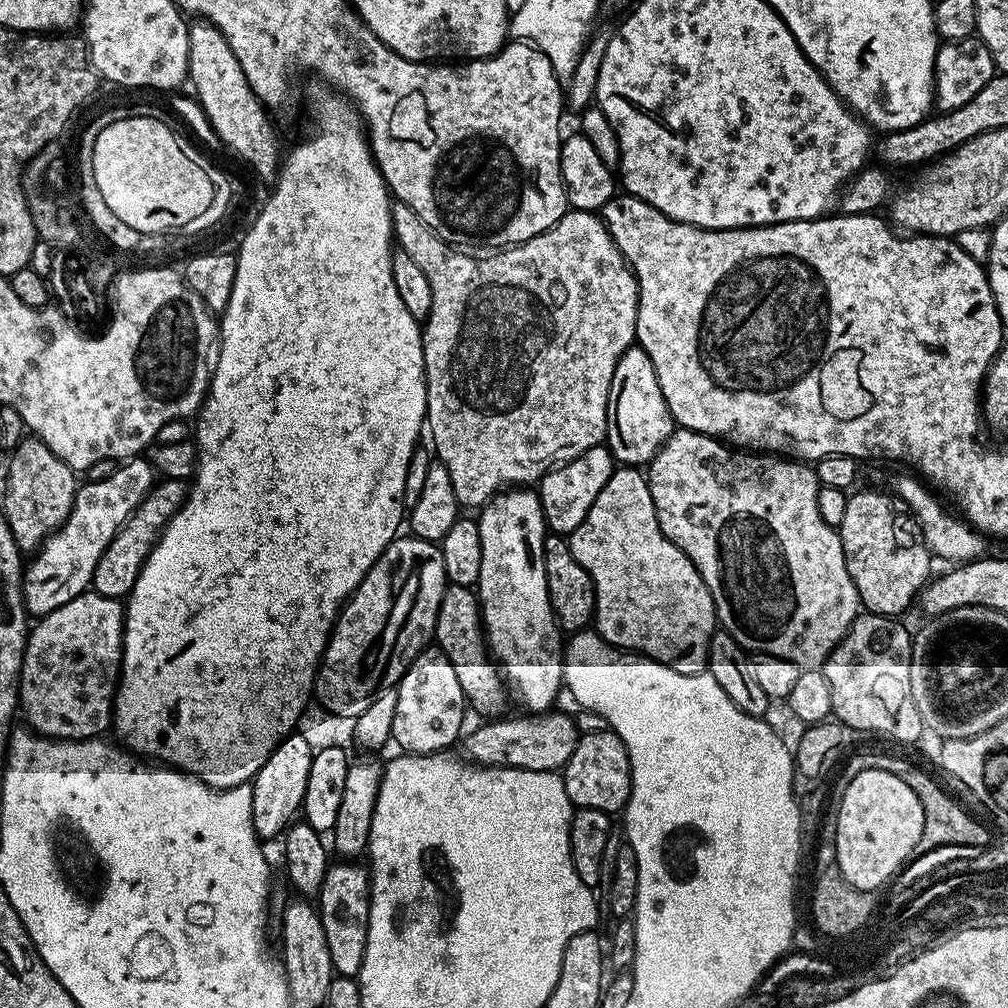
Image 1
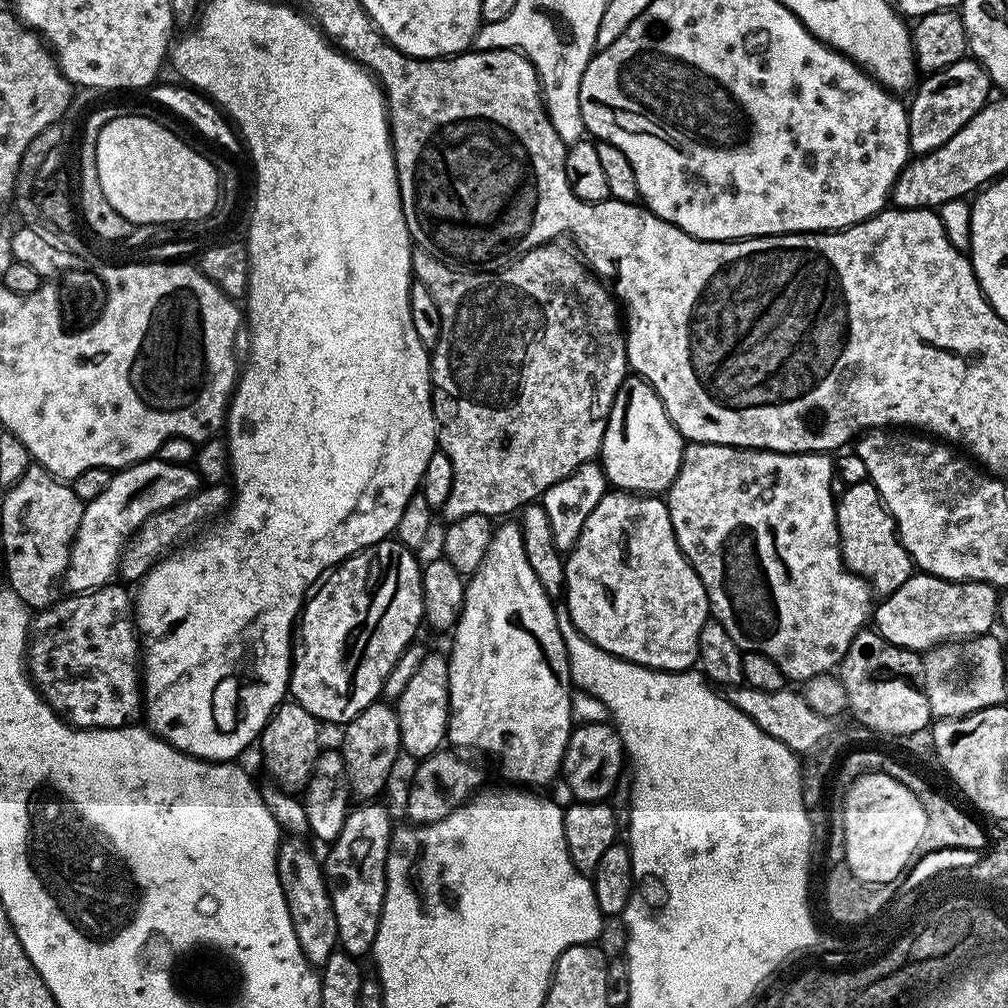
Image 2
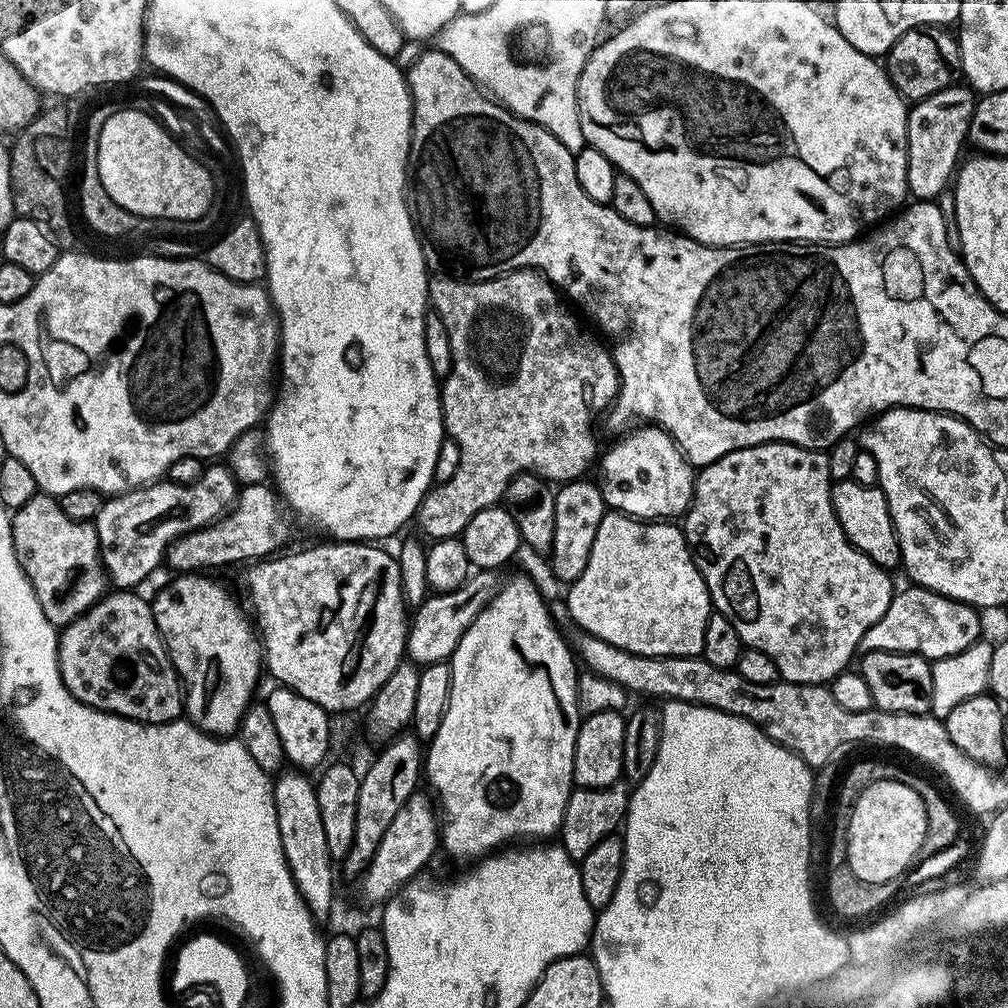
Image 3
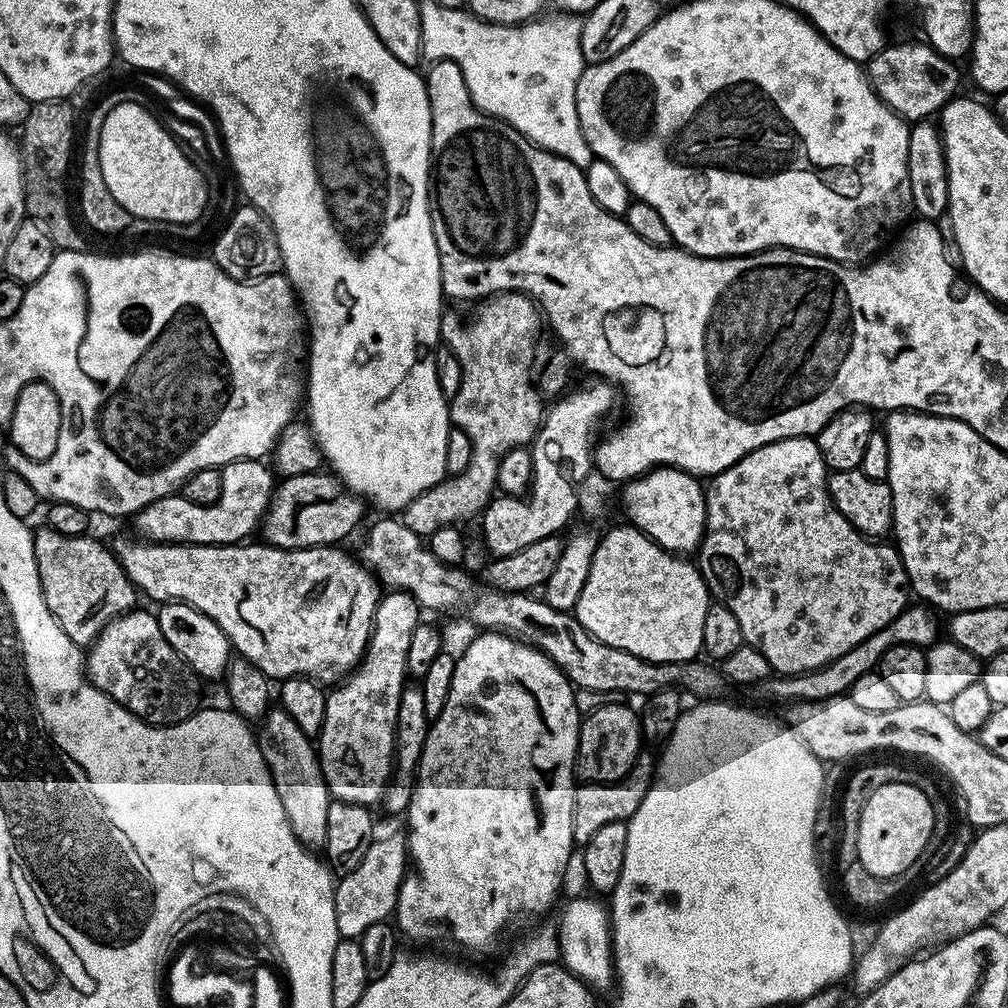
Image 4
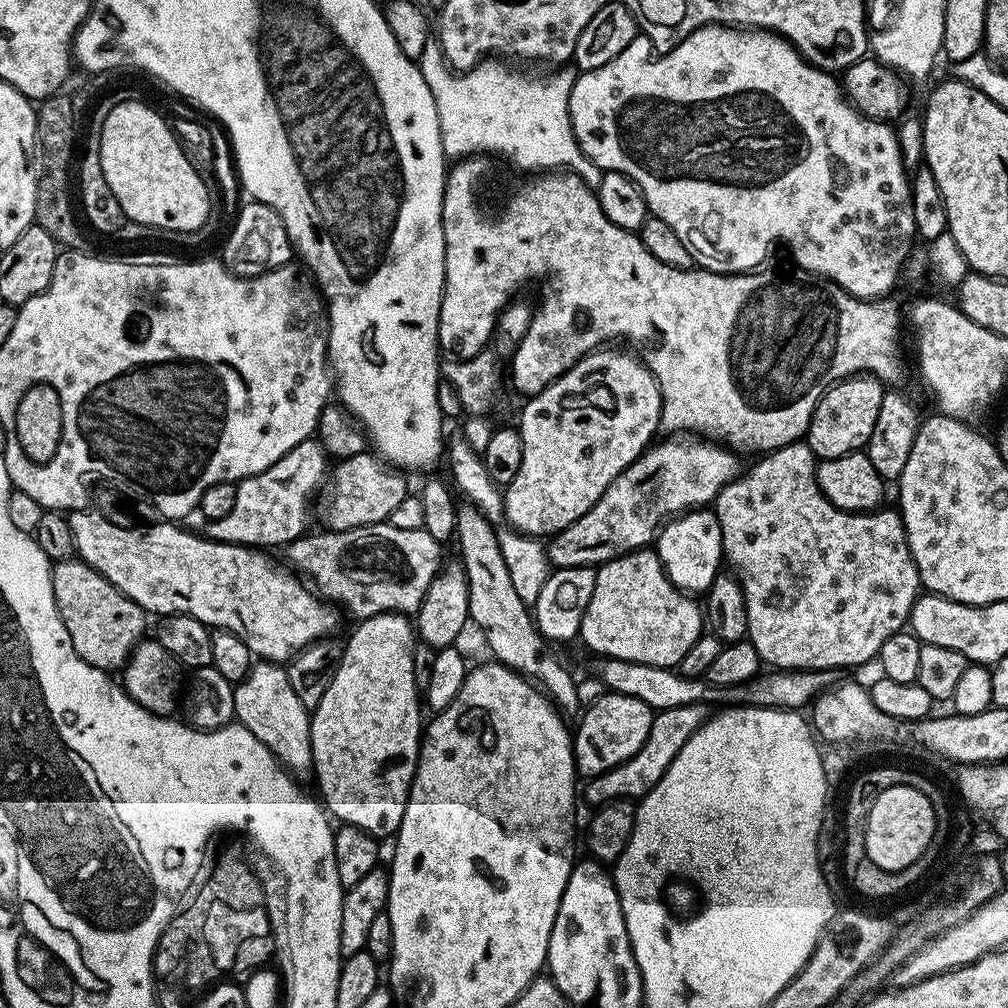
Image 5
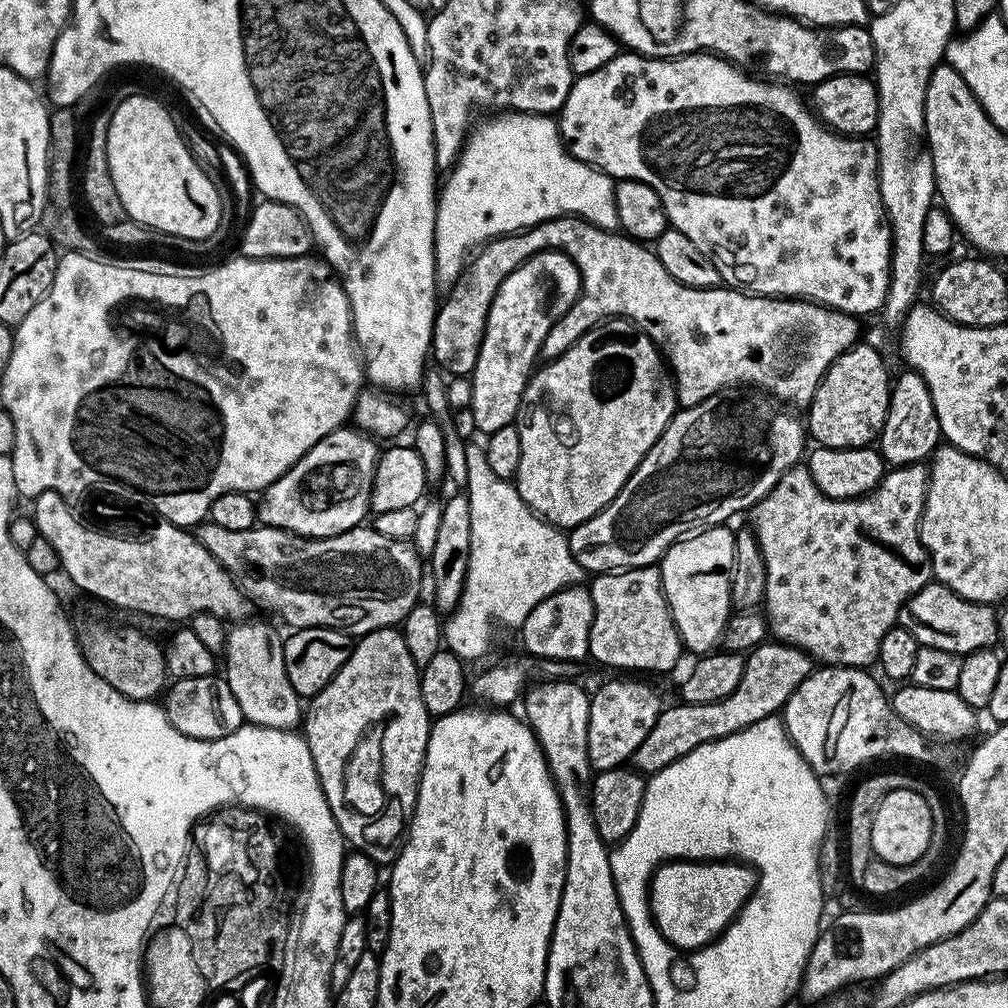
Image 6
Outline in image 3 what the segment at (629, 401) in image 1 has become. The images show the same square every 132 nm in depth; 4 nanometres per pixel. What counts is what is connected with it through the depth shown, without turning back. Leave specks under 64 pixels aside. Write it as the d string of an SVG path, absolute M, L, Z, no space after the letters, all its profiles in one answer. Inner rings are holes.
M655 426L636 427L628 430L633 430L633 432L625 431L623 433L625 436L604 456L602 491L604 493L605 505L609 509L625 512L627 516L638 520L664 522L669 518L683 517L692 504L692 491L696 485L693 465L688 463L683 452L680 451L680 445L663 428Z

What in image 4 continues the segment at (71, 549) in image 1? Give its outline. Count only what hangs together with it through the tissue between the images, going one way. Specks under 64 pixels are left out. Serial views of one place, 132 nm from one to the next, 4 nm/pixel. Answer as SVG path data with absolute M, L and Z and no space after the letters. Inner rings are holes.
M263 459L235 460L220 469L222 474L222 498L210 506L198 506L198 502L190 502L183 494L158 498L141 512L135 513L136 528L143 539L157 544L238 544L249 539L252 531L261 527L264 513L272 500L274 491L274 472Z

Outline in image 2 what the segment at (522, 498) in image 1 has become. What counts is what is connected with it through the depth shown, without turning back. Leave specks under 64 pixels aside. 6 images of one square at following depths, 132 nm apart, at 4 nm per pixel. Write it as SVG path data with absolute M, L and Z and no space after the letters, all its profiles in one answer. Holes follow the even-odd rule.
M500 522L495 525L492 537L490 538L490 550L486 550L486 558L482 562L482 566L478 566L476 573L467 581L464 589L464 609L460 615L460 619L454 626L454 633L456 637L452 640L452 652L450 651L450 659L448 661L448 693L450 694L450 710L448 711L448 738L447 743L455 746L460 750L468 750L464 748L481 748L484 752L489 752L490 755L494 756L500 762L500 772L505 776L505 781L511 782L516 786L540 786L536 784L548 784L552 779L561 775L564 766L564 755L566 754L566 746L568 745L568 739L572 733L574 727L574 721L571 716L571 698L574 691L574 685L572 683L572 675L568 669L568 645L566 643L565 633L562 631L562 624L559 620L556 621L556 612L552 609L554 604L553 597L546 594L546 590L542 586L542 582L538 582L538 574L534 574L533 567L530 566L530 558L526 556L526 546L522 540L522 530L520 529L519 523L512 522L512 524L504 524L508 522Z

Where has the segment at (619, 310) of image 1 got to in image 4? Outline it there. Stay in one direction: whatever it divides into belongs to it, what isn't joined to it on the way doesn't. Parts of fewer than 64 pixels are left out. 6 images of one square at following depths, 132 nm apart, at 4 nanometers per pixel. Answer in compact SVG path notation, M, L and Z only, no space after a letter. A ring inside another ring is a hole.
M498 292L489 296L477 308L480 309L473 314L469 324L460 325L455 314L448 311L440 318L443 343L451 348L462 366L460 389L458 394L450 398L450 420L466 434L466 438L470 438L472 453L470 466L466 466L462 475L448 476L404 507L404 525L421 538L433 536L446 526L459 525L459 520L468 520L471 516L479 517L483 513L489 500L493 499L498 466L502 458L506 458L510 450L531 445L546 411L546 404L540 401L542 396L534 383L534 376L532 380L532 359L536 356L536 343L540 340L540 324L542 328L542 313L536 301L523 292Z

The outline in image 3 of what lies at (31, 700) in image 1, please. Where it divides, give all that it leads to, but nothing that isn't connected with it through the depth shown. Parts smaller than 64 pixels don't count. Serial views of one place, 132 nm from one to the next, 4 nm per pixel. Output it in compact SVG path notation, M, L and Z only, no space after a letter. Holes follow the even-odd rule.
M112 590L58 632L62 682L78 702L140 724L169 724L184 712L184 689L154 622L152 605L132 590Z

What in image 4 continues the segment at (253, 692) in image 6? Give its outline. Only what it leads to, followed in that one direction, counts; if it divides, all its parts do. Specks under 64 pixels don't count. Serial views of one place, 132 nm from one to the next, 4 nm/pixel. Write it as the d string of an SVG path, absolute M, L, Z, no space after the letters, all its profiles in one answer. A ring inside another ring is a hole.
M276 706L259 721L258 739L262 758L272 775L274 790L282 801L282 810L305 848L323 849L326 842L326 810L330 803L328 783L320 769L320 757L315 743L294 722L294 718L283 708Z

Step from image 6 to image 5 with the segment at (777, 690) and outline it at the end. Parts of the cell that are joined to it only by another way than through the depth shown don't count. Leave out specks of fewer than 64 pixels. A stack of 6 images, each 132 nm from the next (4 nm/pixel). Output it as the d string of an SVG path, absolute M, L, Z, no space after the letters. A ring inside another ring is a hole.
M702 703L657 711L652 718L650 734L646 734L646 742L642 742L642 746L638 746L638 754L634 754L626 762L622 762L602 774L591 777L585 783L588 784L585 788L583 785L582 800L592 804L591 806L609 804L615 800L629 802L643 800L650 790L654 790L654 786L658 786L658 782L666 774L670 762L674 762L674 758L678 758L678 750L682 750L682 746L686 746L686 742L704 725L704 721L708 719L709 715L709 709Z

